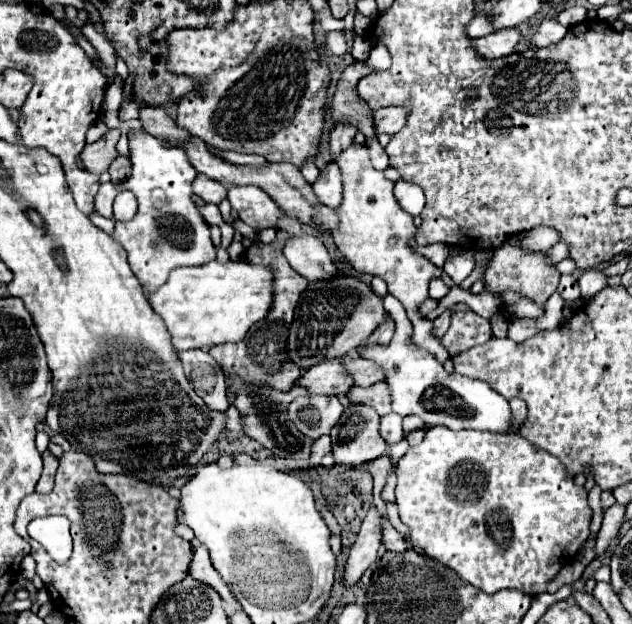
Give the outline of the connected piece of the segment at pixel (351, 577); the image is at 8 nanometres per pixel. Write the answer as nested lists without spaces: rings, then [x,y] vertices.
[[[370,507],[360,533],[356,537],[356,543],[352,545],[350,557],[346,561],[346,571],[344,571],[344,581],[348,585],[354,585],[360,581],[362,573],[368,569],[368,565],[376,559],[378,547],[382,543],[382,521],[384,517],[376,507]]]

